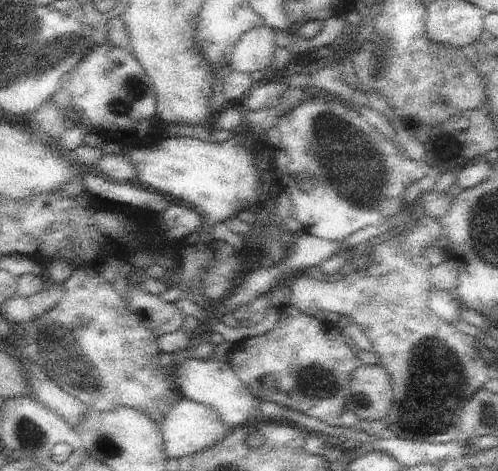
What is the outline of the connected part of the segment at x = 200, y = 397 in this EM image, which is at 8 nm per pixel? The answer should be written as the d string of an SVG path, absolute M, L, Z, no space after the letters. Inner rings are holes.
M199 357L190 358L174 369L174 376L181 394L190 400L214 408L220 414L222 422L232 429L236 426L246 426L250 418L256 418L258 414L262 414L259 408L261 401L234 374L227 360L224 362L224 360L213 358L210 360L202 360Z

